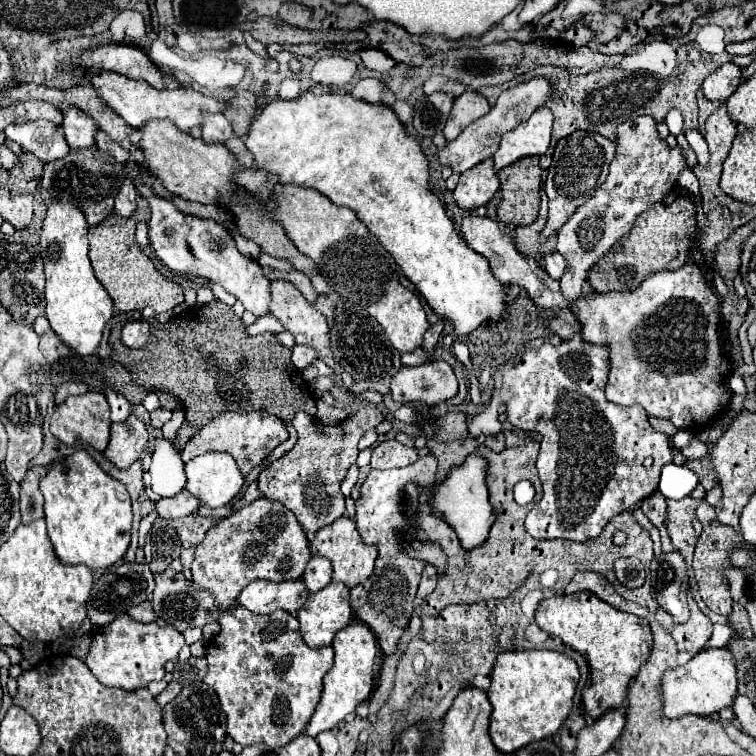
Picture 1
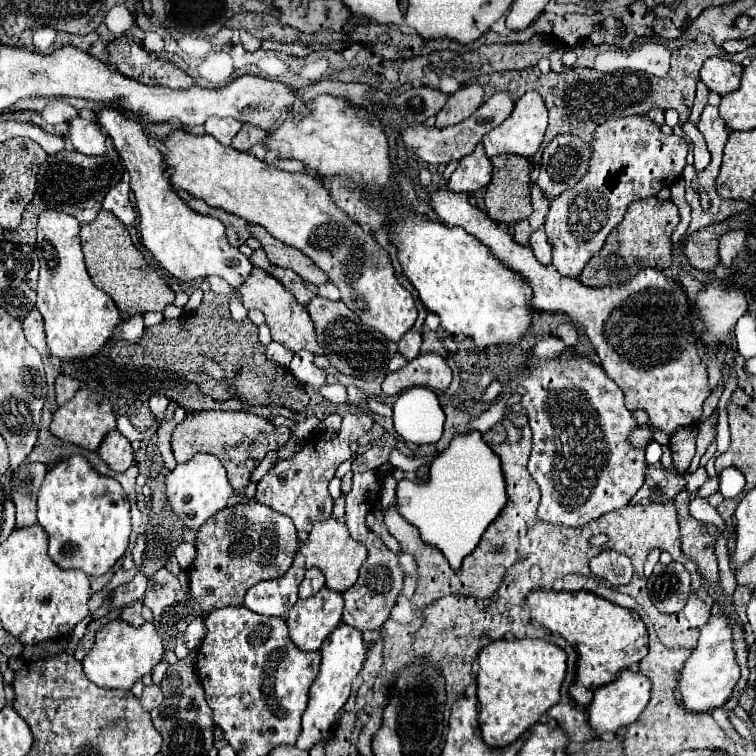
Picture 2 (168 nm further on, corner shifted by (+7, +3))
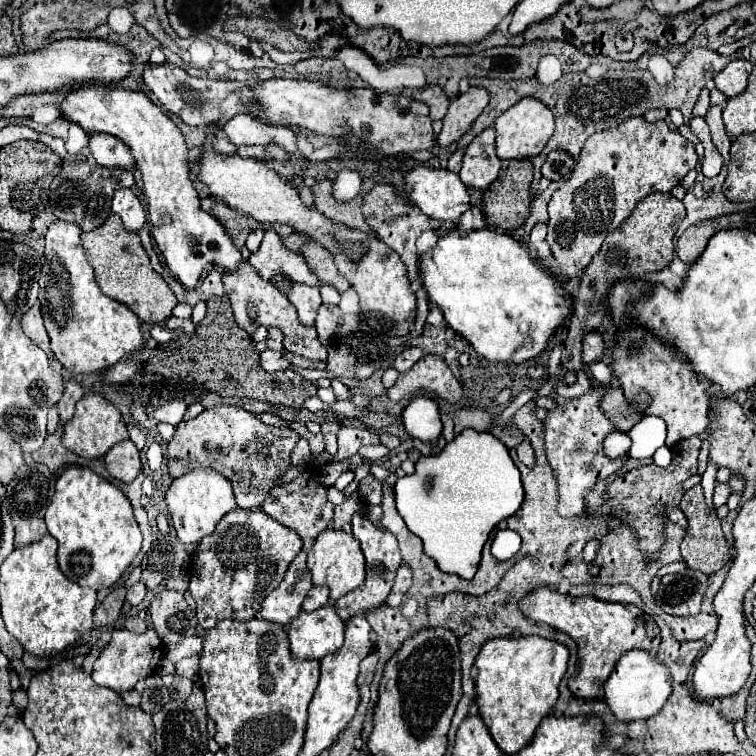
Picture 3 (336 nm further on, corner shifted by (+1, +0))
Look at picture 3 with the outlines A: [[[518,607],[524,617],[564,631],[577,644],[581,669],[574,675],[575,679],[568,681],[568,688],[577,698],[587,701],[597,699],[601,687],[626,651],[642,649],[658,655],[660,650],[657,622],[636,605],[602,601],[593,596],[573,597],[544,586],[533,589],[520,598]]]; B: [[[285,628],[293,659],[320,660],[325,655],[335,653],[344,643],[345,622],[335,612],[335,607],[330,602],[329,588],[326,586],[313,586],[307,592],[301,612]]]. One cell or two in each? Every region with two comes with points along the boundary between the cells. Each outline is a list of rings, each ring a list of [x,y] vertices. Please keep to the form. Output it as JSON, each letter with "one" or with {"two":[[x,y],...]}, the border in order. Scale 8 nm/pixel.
{"A":"one","B":{"two":[[330,603],[314,610],[302,610]]}}

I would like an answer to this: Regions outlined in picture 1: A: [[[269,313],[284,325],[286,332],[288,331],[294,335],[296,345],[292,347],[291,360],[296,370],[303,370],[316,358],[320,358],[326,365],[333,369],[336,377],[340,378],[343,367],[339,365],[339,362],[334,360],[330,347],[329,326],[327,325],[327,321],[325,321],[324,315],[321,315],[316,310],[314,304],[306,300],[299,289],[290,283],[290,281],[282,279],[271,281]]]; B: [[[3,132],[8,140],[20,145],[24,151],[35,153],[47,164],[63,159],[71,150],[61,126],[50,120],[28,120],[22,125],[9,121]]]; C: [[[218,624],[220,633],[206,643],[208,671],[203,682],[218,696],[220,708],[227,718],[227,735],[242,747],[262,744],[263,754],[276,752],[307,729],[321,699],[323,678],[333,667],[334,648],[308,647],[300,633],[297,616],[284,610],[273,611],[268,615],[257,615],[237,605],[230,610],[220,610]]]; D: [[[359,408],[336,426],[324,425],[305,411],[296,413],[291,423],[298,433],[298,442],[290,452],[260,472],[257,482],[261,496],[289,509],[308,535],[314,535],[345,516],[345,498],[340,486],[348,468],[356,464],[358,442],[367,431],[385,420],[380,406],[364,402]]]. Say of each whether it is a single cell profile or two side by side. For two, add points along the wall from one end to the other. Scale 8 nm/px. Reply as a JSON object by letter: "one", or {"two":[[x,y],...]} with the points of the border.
{"A":{"two":[[296,344],[311,347],[317,357]]},"B":"one","C":"one","D":"one"}

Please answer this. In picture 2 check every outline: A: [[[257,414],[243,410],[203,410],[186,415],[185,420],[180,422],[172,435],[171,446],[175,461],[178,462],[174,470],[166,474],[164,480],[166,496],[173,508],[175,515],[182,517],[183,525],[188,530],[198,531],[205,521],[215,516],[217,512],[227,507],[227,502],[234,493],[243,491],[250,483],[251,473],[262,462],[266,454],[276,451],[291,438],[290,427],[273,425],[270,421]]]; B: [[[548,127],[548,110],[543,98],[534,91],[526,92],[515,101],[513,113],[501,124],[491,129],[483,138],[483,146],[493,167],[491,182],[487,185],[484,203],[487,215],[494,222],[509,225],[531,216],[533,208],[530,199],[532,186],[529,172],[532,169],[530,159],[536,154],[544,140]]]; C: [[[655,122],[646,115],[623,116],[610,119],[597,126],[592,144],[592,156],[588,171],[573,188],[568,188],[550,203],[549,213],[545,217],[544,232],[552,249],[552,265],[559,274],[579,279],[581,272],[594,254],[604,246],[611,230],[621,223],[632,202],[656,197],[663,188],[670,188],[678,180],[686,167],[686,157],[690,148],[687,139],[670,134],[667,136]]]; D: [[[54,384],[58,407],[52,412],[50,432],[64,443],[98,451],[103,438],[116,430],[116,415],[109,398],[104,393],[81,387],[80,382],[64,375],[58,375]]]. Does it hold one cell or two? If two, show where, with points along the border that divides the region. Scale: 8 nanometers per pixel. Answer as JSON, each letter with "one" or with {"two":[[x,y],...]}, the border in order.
{"A":{"two":[[178,464],[188,460],[198,452],[212,453],[225,469],[229,484],[234,492]]},"B":{"two":[[490,159],[494,155],[501,153],[517,153],[529,159]]},"C":"one","D":{"two":[[82,387],[63,404],[58,406]]}}

